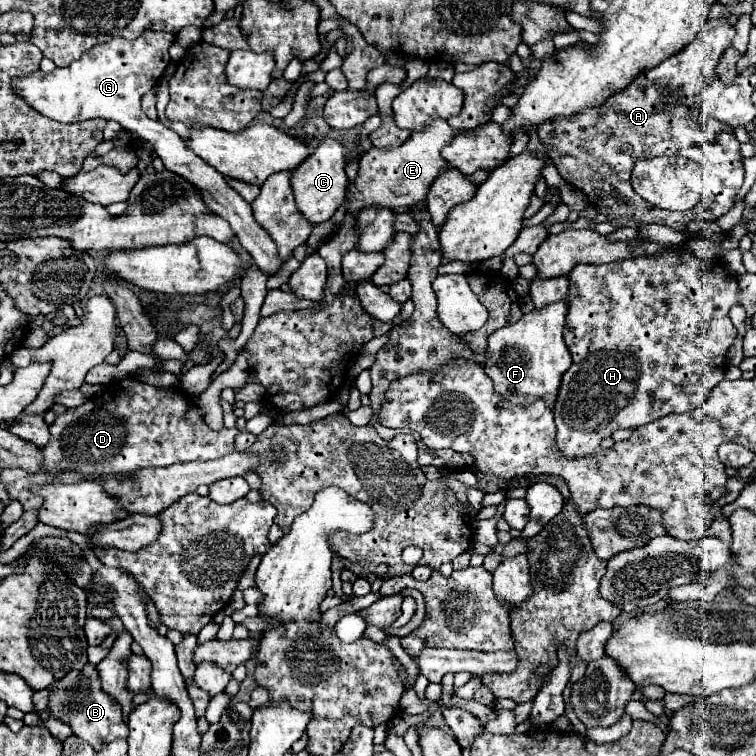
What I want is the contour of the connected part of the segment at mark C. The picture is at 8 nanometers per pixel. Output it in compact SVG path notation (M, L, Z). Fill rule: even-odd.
M326 138L296 168L296 178L292 178L292 188L296 190L296 206L300 206L302 214L312 224L326 222L336 212L336 208L344 202L346 188L348 188L348 176L344 172L346 162L348 162L346 146L342 142L338 142L338 140Z

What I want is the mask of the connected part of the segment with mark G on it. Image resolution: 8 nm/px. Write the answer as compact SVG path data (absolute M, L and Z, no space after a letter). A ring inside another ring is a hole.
M146 30L136 40L124 40L116 36L104 44L92 46L88 52L82 54L80 60L72 62L70 66L56 68L50 74L38 70L36 74L14 80L12 84L34 110L38 110L40 114L52 120L80 122L88 118L106 118L106 120L116 120L124 130L136 132L144 142L152 144L154 152L162 158L168 170L188 178L190 182L196 182L196 186L204 190L204 198L208 198L208 206L212 206L212 210L228 218L230 226L236 230L236 238L252 254L258 268L268 276L278 274L284 266L284 260L278 254L276 242L254 220L250 204L246 204L242 196L226 184L220 172L208 166L200 156L192 154L192 150L184 146L182 138L176 132L168 130L160 122L152 122L150 118L146 118L146 114L140 108L142 96L156 86L156 82L160 80L160 76L164 74L170 62L168 48L172 42L174 42L174 34L154 32L154 30Z

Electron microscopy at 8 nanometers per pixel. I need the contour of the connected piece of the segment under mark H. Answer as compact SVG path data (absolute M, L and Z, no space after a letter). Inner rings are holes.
M702 222L698 234L692 234L690 230L684 230L684 232L688 232L692 238L700 236L700 238L706 242L706 246L712 250L712 256L710 256L710 258L698 258L698 256L696 256L694 252L690 252L688 248L670 248L670 250L664 250L664 252L654 254L654 256L636 256L636 258L626 258L626 260L618 260L618 262L608 262L608 264L578 264L578 266L572 268L572 272L570 272L570 292L568 292L568 306L570 306L570 310L568 310L568 316L566 316L566 330L564 330L564 340L566 340L566 346L568 346L570 354L572 354L572 366L564 372L562 384L560 384L556 402L554 402L554 416L556 416L556 430L558 430L556 444L558 444L558 448L560 448L560 452L562 452L564 456L568 456L568 458L578 458L578 456L594 454L596 450L600 450L600 440L606 438L606 436L610 436L610 434L612 434L614 430L618 430L618 428L630 428L630 430L634 430L634 428L638 428L638 426L642 426L642 424L648 424L648 422L652 422L652 420L658 420L660 416L668 416L668 414L674 414L674 412L678 412L678 414L680 414L680 412L688 412L688 410L700 406L704 400L708 400L712 388L714 388L718 382L724 380L726 352L730 350L730 346L734 344L734 340L736 340L736 336L738 336L738 332L736 332L736 328L734 328L734 324L732 324L732 320L730 320L730 316L728 316L730 308L740 304L740 286L738 286L738 278L734 280L734 276L728 274L728 270L726 270L726 268L722 266L722 262L720 262L720 256L718 256L718 254L720 254L720 246L722 246L722 242L724 242L724 230L722 230L716 222Z

